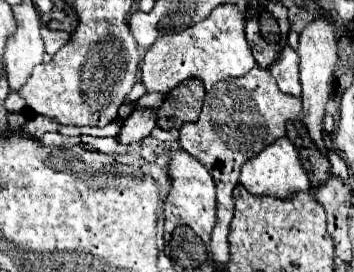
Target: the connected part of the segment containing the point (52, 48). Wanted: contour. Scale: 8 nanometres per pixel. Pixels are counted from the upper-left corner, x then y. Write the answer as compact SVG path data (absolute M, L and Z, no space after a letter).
M42 27L42 39L46 43L46 53L56 53L60 47L64 47L70 39L68 33L62 33L62 31L50 31L46 27Z

